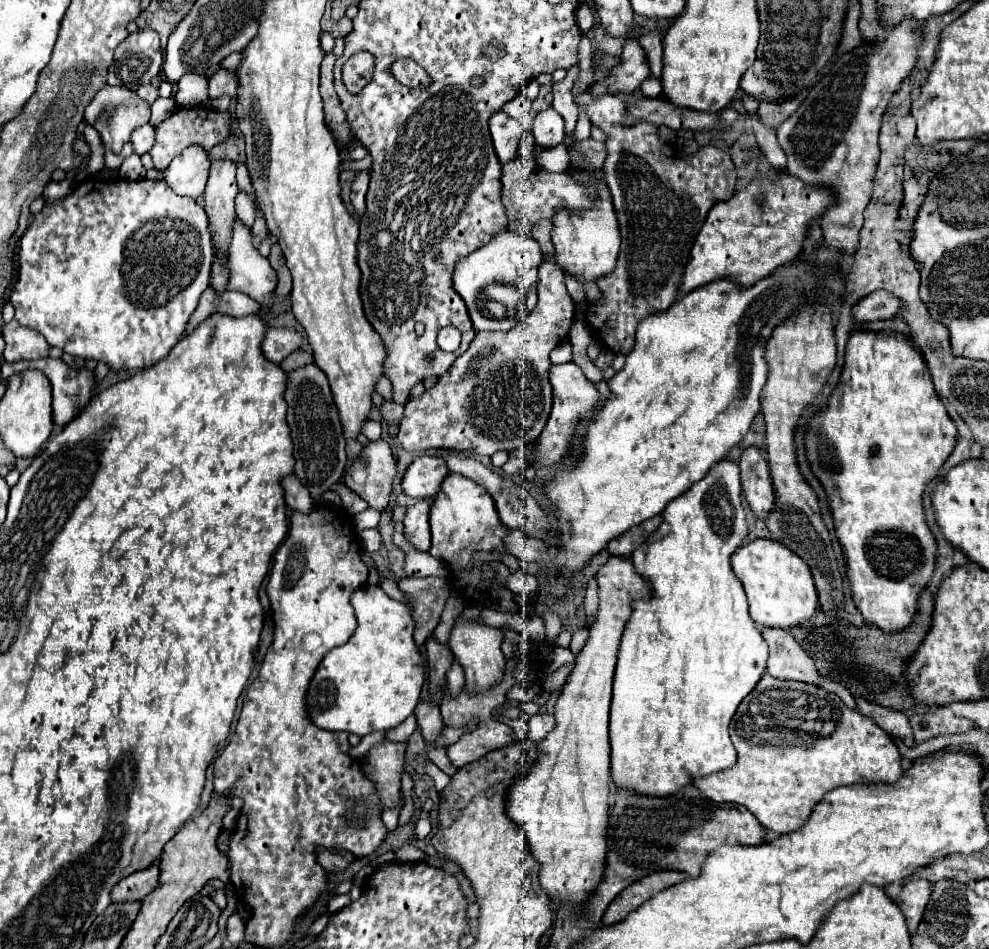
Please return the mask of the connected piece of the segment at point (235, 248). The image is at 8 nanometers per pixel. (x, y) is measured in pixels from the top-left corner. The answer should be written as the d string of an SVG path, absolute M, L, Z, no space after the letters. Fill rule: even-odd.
M236 217L236 219L234 219L232 237L230 237L230 245L228 245L228 249L222 251L218 257L220 257L222 265L224 265L226 271L228 271L228 285L226 285L226 289L246 293L248 297L260 301L262 305L268 305L268 303L270 303L270 293L274 291L274 287L276 287L276 283L278 283L278 277L276 277L274 269L270 267L268 259L262 257L262 255L258 253L258 249L254 247L254 243L252 243L252 227L244 225L244 223Z

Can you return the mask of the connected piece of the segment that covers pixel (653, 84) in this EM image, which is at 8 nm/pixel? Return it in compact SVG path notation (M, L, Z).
M650 76L650 79L642 85L640 91L644 95L648 95L648 97L658 97L662 93L662 85L660 85L660 81L656 77Z

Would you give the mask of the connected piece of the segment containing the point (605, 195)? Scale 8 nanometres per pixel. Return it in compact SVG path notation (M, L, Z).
M600 181L598 209L588 211L588 213L558 213L554 217L552 243L556 249L556 255L554 255L556 263L582 285L596 283L604 275L612 273L612 269L616 267L618 251L620 251L620 231L618 231L618 221L614 215L612 199L604 181Z

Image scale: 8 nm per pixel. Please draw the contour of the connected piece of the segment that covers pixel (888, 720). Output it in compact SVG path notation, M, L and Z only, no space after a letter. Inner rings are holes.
M856 699L856 705L858 705L858 711L864 713L866 717L874 719L876 725L884 731L888 731L888 735L892 737L900 737L906 741L906 745L912 745L912 729L910 729L910 721L904 713L900 711L892 711L892 709L886 709L882 705L876 705L872 701L866 701L866 699Z

